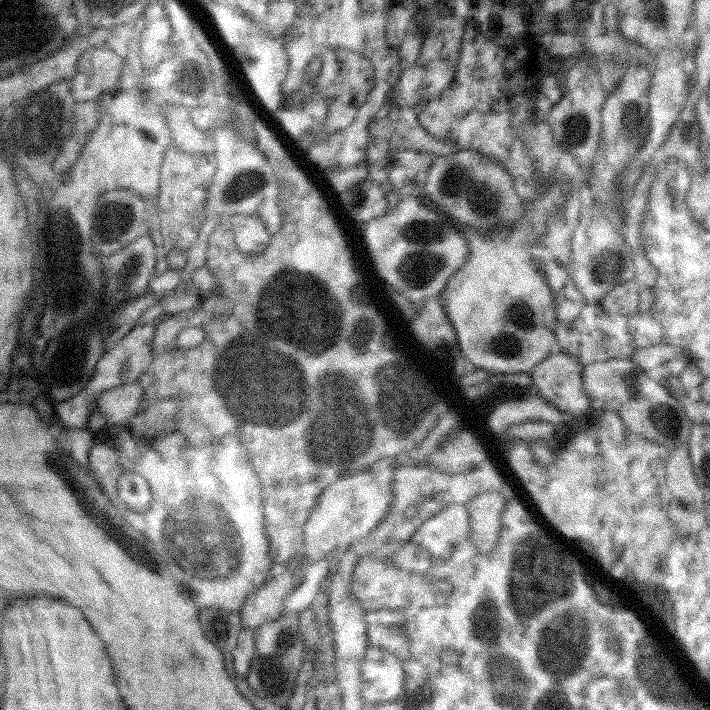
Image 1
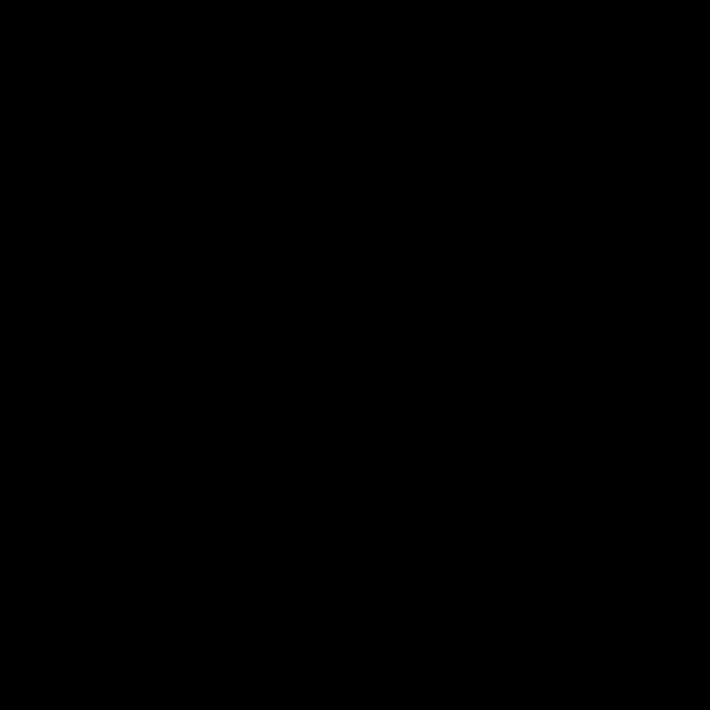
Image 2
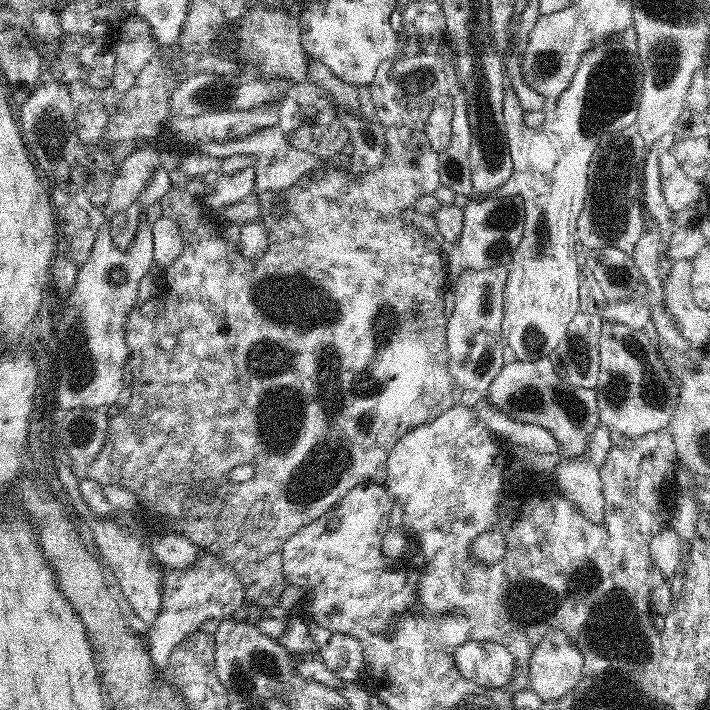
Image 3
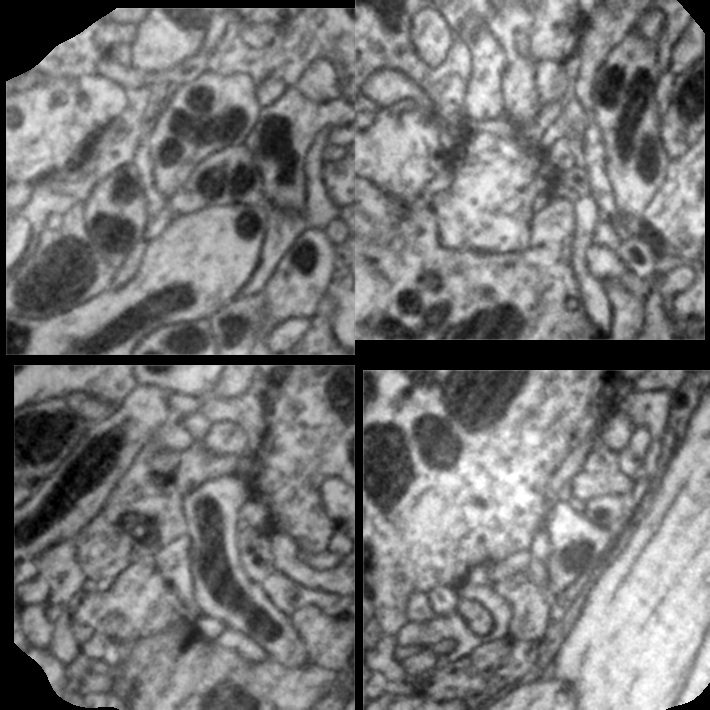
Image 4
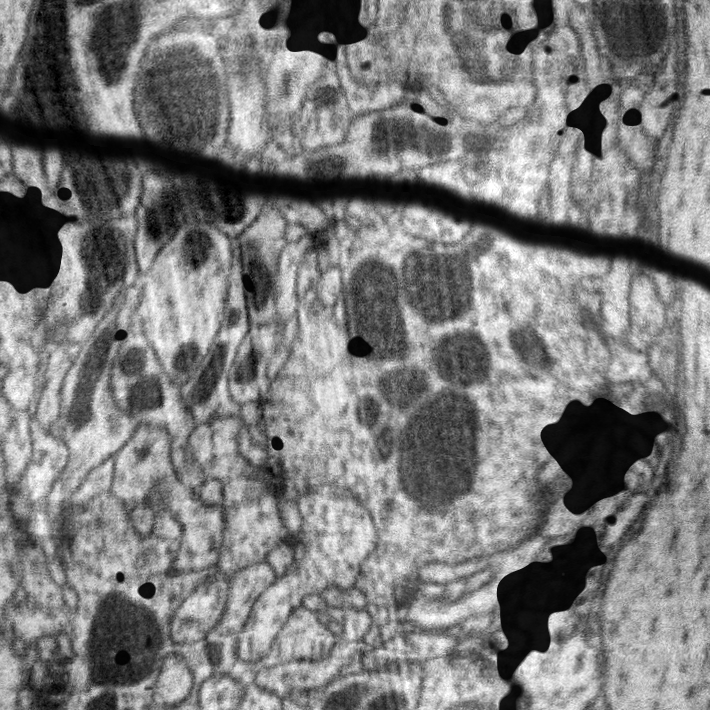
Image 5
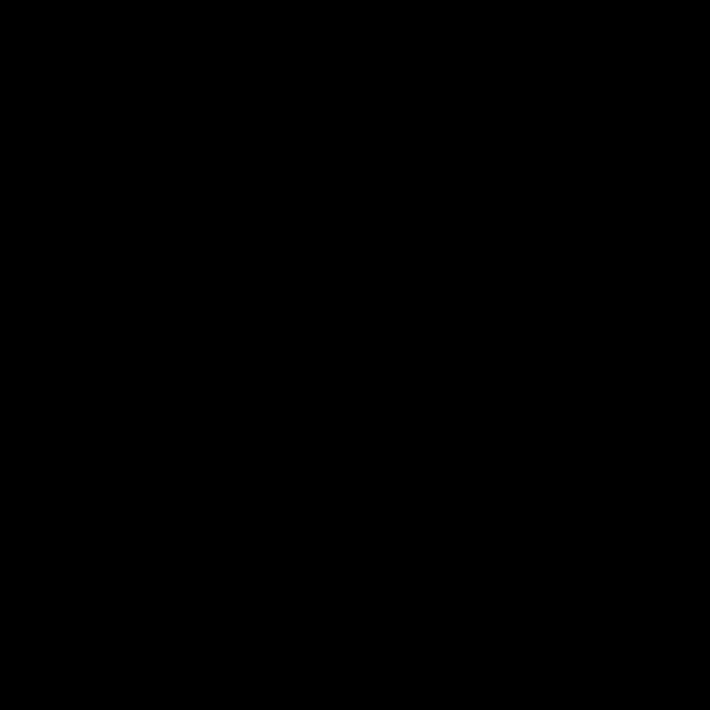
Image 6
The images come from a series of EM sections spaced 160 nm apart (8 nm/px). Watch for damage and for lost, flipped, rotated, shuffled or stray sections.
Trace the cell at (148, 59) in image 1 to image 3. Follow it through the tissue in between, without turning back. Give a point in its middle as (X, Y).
(137, 46)

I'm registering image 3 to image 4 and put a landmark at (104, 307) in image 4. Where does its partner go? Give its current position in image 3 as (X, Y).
(569, 209)

